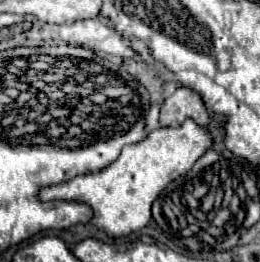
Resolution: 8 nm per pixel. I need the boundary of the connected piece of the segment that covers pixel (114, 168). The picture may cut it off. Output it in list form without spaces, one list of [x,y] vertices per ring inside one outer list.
[[[187,119],[179,127],[159,127],[149,133],[141,143],[127,145],[115,163],[99,173],[89,173],[75,177],[63,185],[45,187],[39,197],[41,201],[65,199],[65,201],[85,201],[93,207],[93,225],[101,227],[111,237],[123,237],[133,231],[143,229],[151,221],[151,205],[159,193],[177,177],[185,177],[189,169],[213,147],[213,135],[207,127],[197,125]]]

